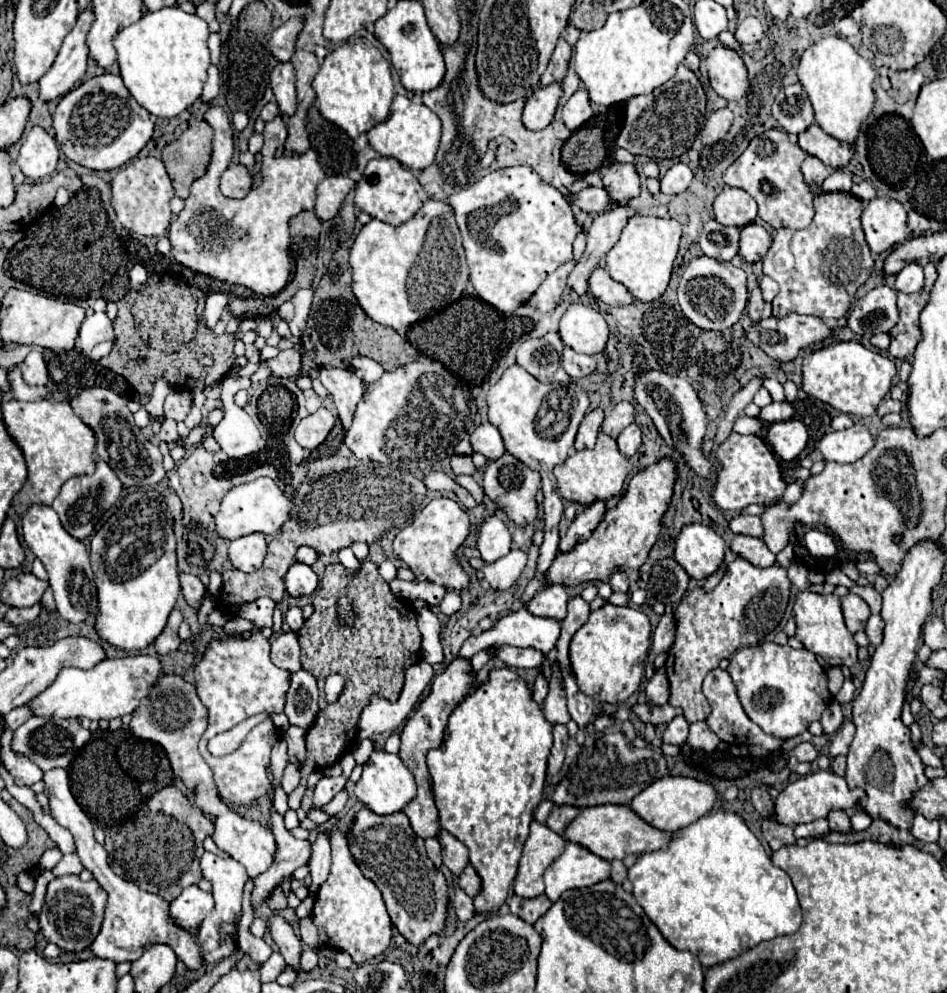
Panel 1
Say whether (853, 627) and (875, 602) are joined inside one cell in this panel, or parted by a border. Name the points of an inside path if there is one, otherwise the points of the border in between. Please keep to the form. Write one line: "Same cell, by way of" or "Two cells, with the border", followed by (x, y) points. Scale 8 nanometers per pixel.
Two cells, with the border (850, 592), (859, 595), (862, 599), (864, 599), (864, 601), (866, 601), (866, 603), (870, 606), (871, 614)

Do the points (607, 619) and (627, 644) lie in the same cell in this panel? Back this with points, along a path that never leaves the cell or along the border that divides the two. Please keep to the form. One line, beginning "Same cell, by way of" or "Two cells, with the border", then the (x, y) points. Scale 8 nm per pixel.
Same cell, by way of (625, 645)

